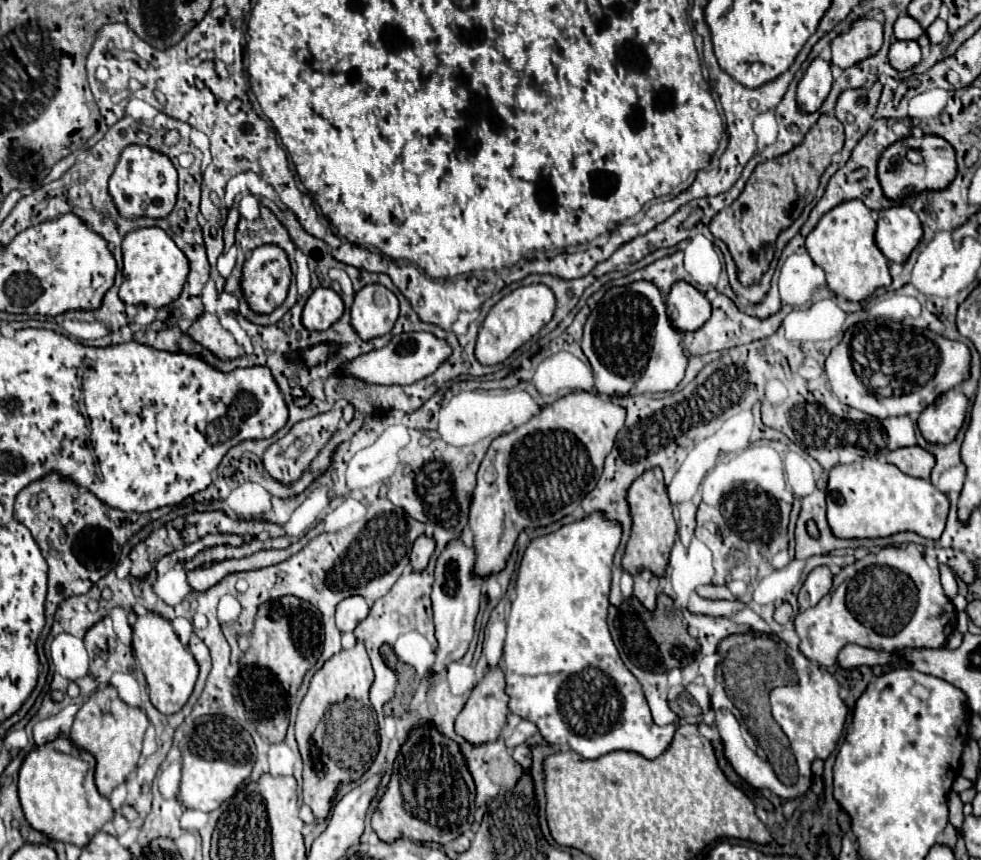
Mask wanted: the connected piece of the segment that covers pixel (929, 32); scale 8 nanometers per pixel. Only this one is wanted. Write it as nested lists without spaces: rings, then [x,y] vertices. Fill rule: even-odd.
[[[935,19],[935,21],[925,29],[925,35],[929,37],[931,43],[943,43],[943,39],[949,35],[947,23],[945,23],[943,19]]]

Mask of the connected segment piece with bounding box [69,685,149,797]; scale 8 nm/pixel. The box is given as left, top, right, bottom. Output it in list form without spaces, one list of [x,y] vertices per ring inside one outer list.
[[[107,685],[105,689],[99,689],[81,705],[75,717],[75,723],[71,727],[69,739],[75,747],[95,757],[97,761],[95,785],[103,797],[109,797],[111,791],[117,785],[121,785],[127,779],[127,775],[137,767],[137,759],[141,753],[141,743],[147,727],[149,727],[147,715],[137,707],[125,705],[119,699],[115,687],[111,685]]]

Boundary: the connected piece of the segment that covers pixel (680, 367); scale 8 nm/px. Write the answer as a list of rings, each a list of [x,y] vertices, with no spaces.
[[[637,281],[625,287],[609,289],[599,305],[591,311],[583,333],[583,353],[589,359],[595,375],[595,387],[599,379],[601,395],[643,395],[643,393],[665,393],[673,391],[685,375],[687,355],[681,345],[681,333],[677,333],[665,313],[665,301],[653,283]]]

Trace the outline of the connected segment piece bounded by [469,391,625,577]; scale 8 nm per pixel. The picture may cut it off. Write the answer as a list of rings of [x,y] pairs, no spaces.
[[[569,393],[545,405],[521,427],[497,437],[477,471],[469,527],[477,553],[473,575],[489,577],[505,569],[521,529],[537,529],[571,515],[597,485],[603,461],[625,423],[625,411],[601,395]]]

